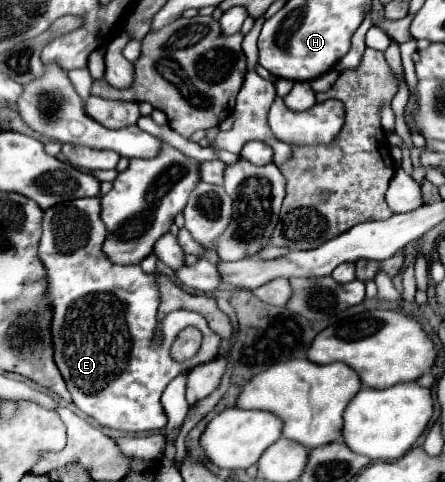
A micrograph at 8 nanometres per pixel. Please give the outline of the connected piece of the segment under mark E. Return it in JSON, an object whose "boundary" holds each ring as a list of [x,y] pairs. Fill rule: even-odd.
{"boundary":[[[97,197],[97,201],[73,199],[73,201],[67,201],[67,203],[59,203],[59,205],[55,205],[55,207],[49,207],[49,209],[45,211],[45,215],[43,215],[43,237],[41,237],[41,245],[39,245],[39,257],[41,257],[41,261],[43,261],[45,269],[47,269],[47,277],[49,277],[49,293],[47,293],[47,295],[49,295],[51,303],[53,303],[53,307],[55,307],[55,315],[53,315],[55,363],[57,363],[57,367],[59,367],[59,371],[61,371],[65,383],[67,383],[67,389],[69,389],[69,393],[71,393],[71,397],[73,397],[73,403],[75,403],[85,415],[89,415],[91,419],[95,419],[99,425],[109,427],[109,429],[117,429],[117,431],[125,431],[125,433],[161,431],[161,429],[167,425],[167,413],[165,413],[165,409],[161,407],[161,393],[165,391],[165,387],[169,385],[169,381],[171,381],[173,377],[177,377],[179,373],[189,371],[189,369],[193,369],[193,367],[197,367],[197,365],[203,365],[203,363],[215,359],[215,357],[217,357],[217,347],[219,347],[221,337],[209,329],[207,321],[205,321],[199,313],[183,311],[183,309],[181,309],[181,311],[169,313],[169,317],[165,319],[165,323],[163,323],[163,335],[165,335],[163,345],[151,345],[151,337],[153,337],[153,331],[155,331],[155,325],[157,325],[155,315],[157,315],[157,307],[159,307],[159,291],[157,291],[157,287],[155,287],[155,277],[153,277],[153,275],[145,275],[145,273],[141,271],[139,265],[117,265],[117,263],[113,263],[111,259],[107,259],[107,255],[103,255],[105,237],[107,237],[107,227],[105,227],[105,223],[103,223],[103,219],[101,219],[101,203],[99,203],[99,197]],[[187,325],[195,325],[195,327],[203,333],[203,345],[201,345],[199,353],[197,353],[193,359],[187,359],[187,361],[179,363],[179,361],[175,361],[175,359],[171,357],[171,343],[175,341],[177,333],[179,333],[183,327],[187,327]]]}

